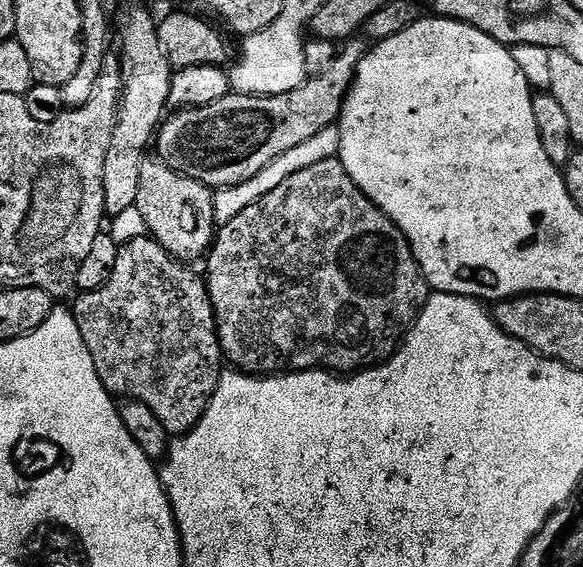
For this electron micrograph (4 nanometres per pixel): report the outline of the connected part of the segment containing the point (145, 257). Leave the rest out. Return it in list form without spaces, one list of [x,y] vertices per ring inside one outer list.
[[[136,237],[121,246],[111,279],[95,291],[81,293],[78,301],[71,305],[73,318],[79,323],[79,335],[83,335],[83,343],[87,343],[91,359],[95,359],[95,371],[103,387],[114,398],[138,401],[151,407],[170,435],[187,434],[200,423],[223,372],[217,317],[213,313],[209,287],[202,274],[200,277],[189,269],[192,268],[176,261],[152,237]]]

